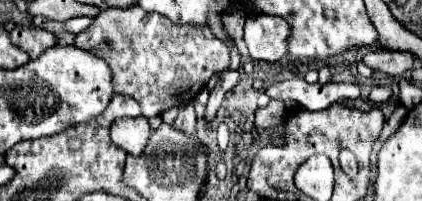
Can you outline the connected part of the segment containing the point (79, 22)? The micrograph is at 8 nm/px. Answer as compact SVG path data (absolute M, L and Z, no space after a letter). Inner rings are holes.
M82 16L82 18L70 18L68 22L64 22L64 26L66 26L66 30L70 30L72 34L80 34L84 28L88 28L88 26L92 24L92 20L94 20L94 18L86 18L86 16Z

